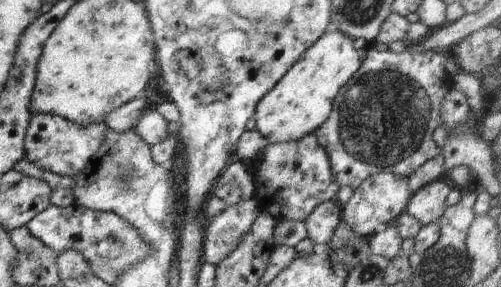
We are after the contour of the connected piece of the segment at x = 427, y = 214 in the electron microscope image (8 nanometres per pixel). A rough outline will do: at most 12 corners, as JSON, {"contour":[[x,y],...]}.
{"contour":[[447,178],[411,195],[405,213],[434,224],[455,193]]}

